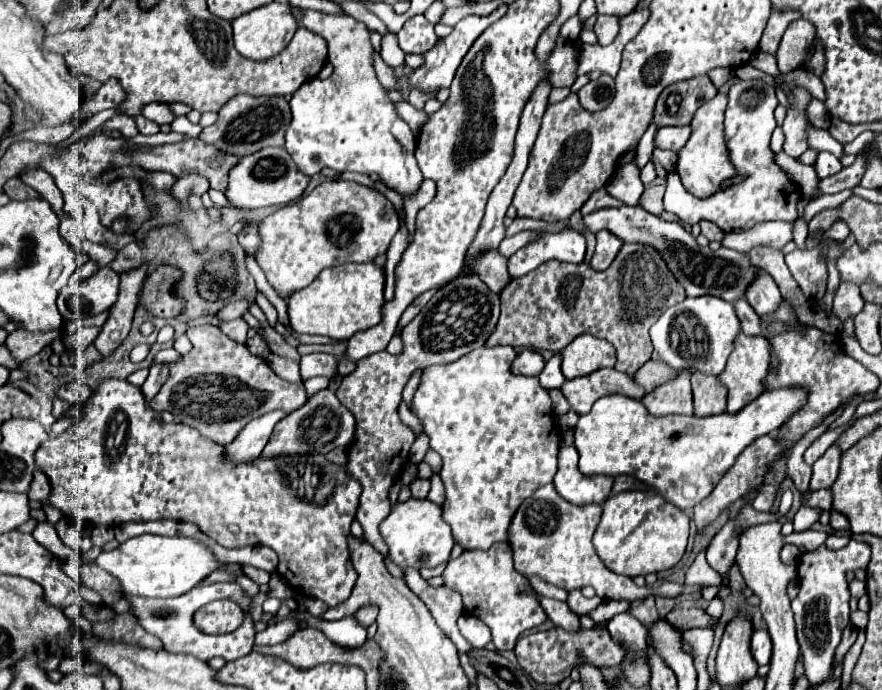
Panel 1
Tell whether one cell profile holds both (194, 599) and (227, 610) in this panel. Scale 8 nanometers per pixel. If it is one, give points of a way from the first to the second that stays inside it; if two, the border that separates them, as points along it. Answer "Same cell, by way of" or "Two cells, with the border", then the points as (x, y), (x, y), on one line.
Two cells, with the border (210, 634), (232, 633), (232, 631), (235, 631), (242, 625), (244, 612), (239, 604), (230, 600), (209, 602), (201, 609), (198, 609), (193, 616)

